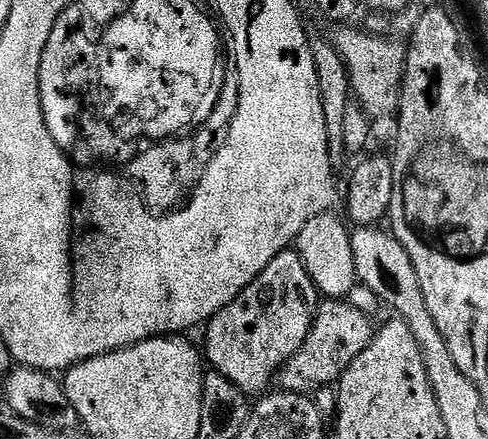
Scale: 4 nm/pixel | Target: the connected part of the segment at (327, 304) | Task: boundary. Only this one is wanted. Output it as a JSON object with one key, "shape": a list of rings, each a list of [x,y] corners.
{"shape":[[[323,298],[318,305],[318,311],[314,314],[314,324],[304,341],[304,345],[298,350],[293,359],[289,359],[285,367],[278,372],[276,383],[283,392],[292,395],[313,396],[313,391],[322,391],[326,386],[337,384],[343,373],[368,349],[368,345],[374,340],[376,330],[371,316],[360,313],[346,299]]]}

